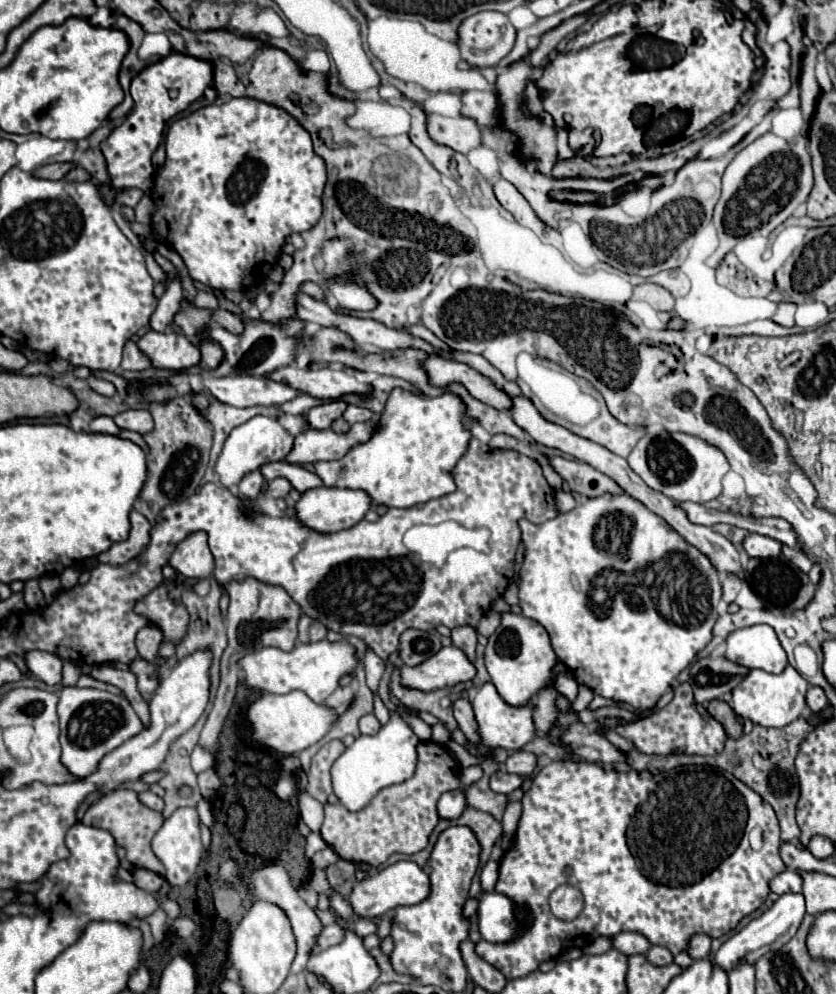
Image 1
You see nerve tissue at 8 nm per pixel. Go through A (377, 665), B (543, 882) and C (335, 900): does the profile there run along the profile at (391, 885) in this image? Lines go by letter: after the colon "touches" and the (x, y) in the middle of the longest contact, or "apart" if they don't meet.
A: apart
B: apart
C: touches (350, 904)

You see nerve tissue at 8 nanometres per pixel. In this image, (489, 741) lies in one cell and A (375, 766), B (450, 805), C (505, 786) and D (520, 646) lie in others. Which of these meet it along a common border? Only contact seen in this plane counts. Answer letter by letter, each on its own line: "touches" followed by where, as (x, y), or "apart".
A: apart
B: apart
C: apart
D: touches (504, 700)

